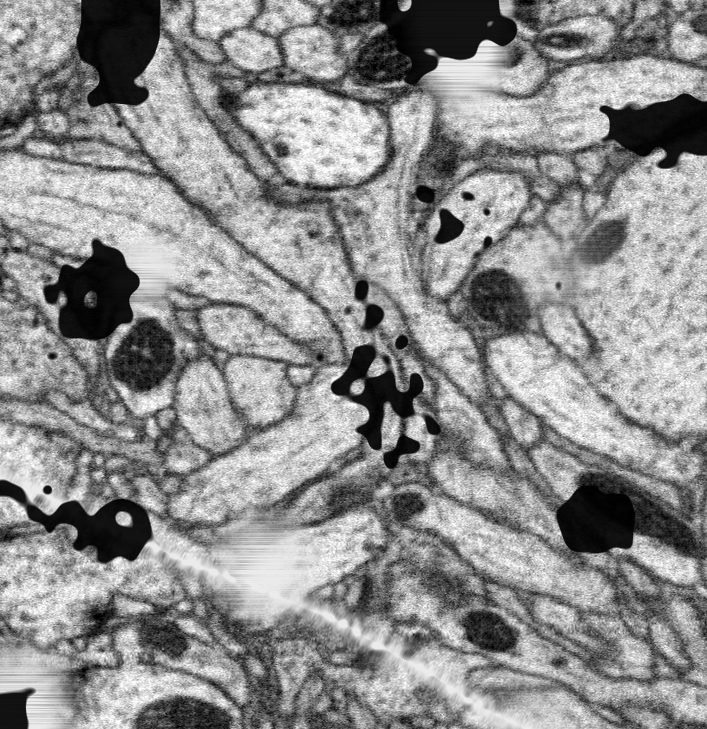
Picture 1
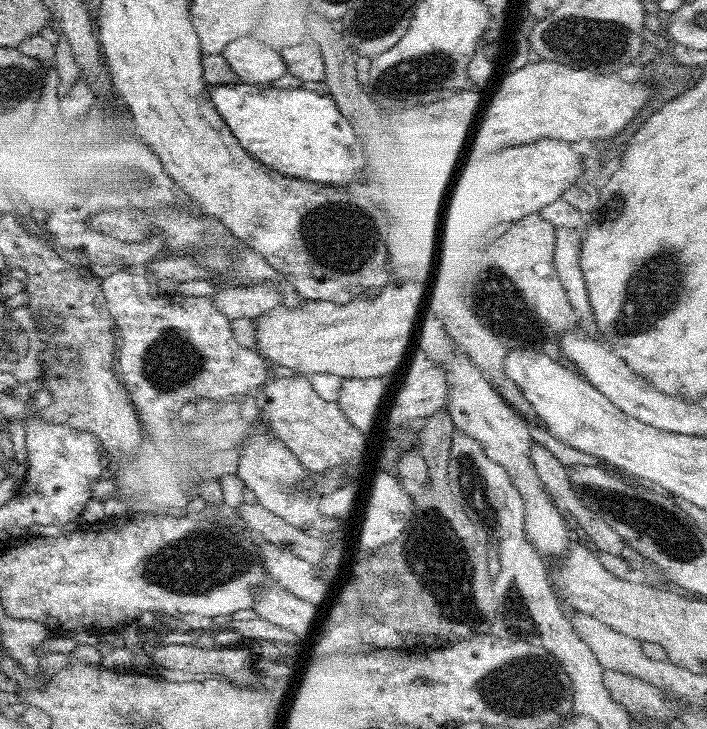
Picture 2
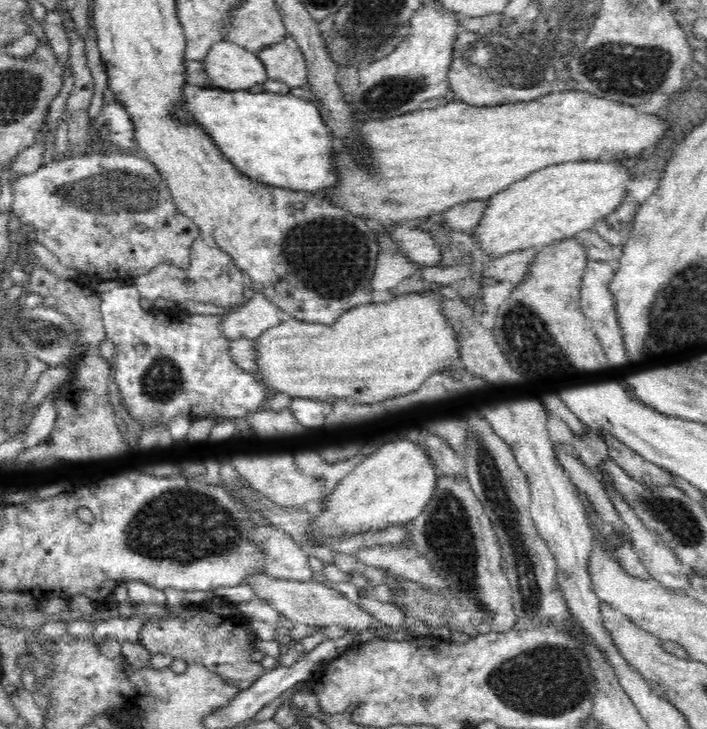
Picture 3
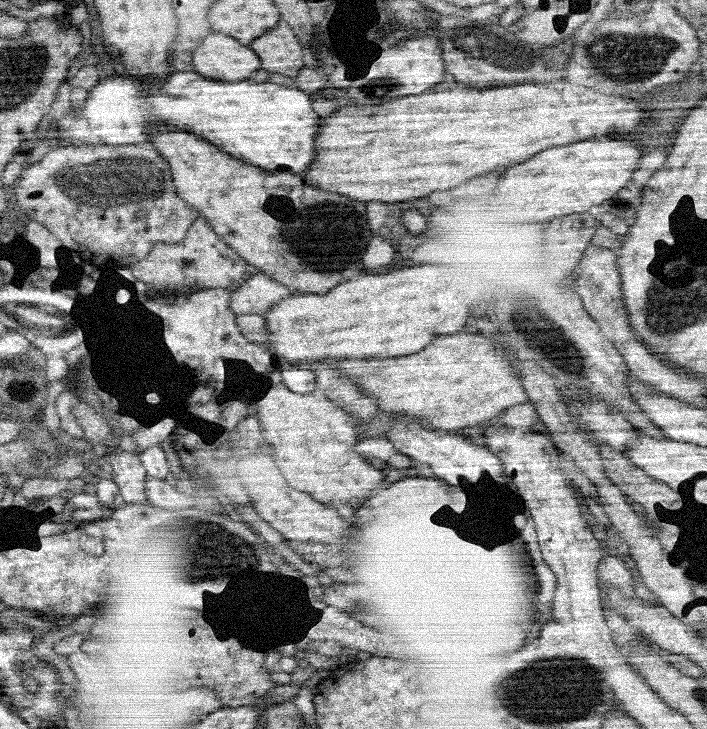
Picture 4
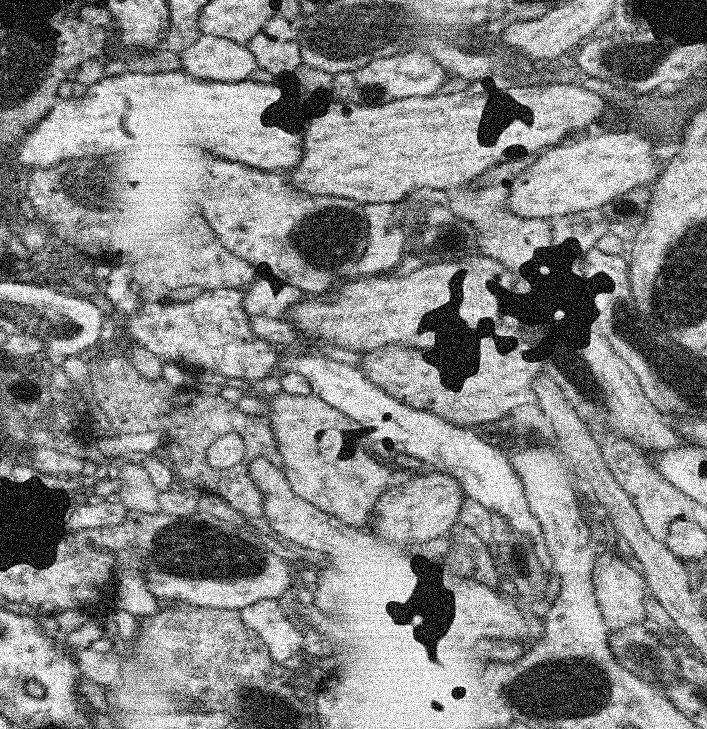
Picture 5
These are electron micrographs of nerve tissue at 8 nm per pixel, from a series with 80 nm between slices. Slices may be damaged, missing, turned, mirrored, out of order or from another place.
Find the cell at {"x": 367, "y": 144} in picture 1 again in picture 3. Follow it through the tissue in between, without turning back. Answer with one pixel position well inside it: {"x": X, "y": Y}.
{"x": 279, "y": 139}

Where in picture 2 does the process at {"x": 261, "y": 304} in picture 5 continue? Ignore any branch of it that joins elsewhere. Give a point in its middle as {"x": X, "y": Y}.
{"x": 235, "y": 304}

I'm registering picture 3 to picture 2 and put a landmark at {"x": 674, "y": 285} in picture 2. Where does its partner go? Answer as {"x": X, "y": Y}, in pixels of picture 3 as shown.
{"x": 695, "y": 313}

